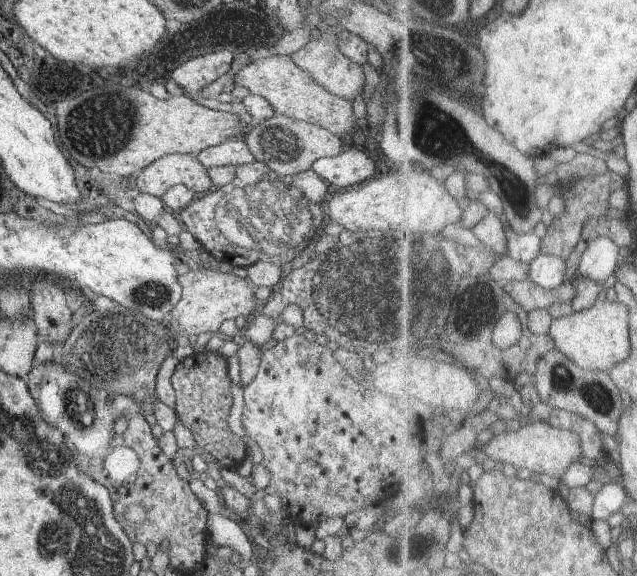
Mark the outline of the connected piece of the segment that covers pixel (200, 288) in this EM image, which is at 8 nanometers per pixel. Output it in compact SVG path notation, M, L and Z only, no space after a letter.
M202 265L200 268L190 269L182 276L178 275L177 282L181 287L180 299L172 308L165 324L168 332L176 333L174 340L178 343L204 332L216 335L225 320L246 317L256 308L255 287L247 278L239 278L233 273L224 274L217 268Z

